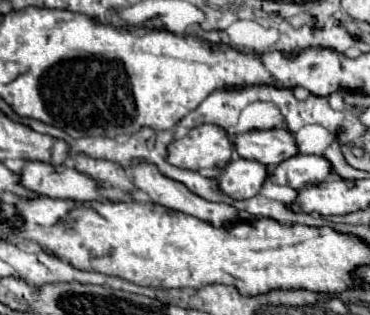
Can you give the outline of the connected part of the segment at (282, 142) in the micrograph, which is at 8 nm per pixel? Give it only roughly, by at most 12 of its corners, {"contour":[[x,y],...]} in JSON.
{"contour":[[287,129],[241,133],[243,159],[279,165],[299,153]]}

